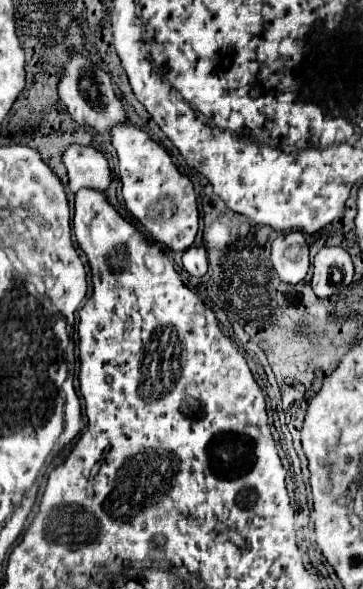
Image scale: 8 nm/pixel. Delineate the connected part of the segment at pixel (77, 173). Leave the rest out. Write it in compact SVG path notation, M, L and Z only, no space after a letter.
M74 144L64 152L64 164L68 170L68 186L72 194L82 188L92 188L106 194L112 176L108 160L96 148Z

